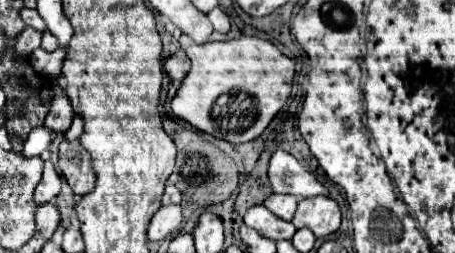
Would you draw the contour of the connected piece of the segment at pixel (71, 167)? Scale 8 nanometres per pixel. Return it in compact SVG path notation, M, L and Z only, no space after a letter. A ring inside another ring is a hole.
M63 139L59 145L59 171L65 175L69 187L77 197L91 193L95 187L95 173L89 153L79 141Z

